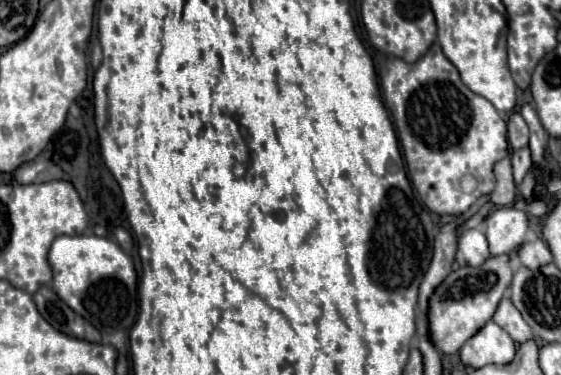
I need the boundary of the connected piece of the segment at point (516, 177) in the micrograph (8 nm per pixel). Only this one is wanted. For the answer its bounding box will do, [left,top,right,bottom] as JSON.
[511,149,531,185]

